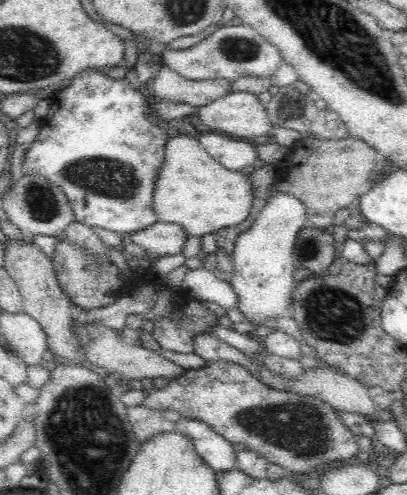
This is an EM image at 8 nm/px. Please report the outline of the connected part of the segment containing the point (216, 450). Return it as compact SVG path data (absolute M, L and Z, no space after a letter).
M182 416L175 422L168 424L167 430L187 437L192 442L195 452L214 472L237 468L235 460L237 447L212 431L206 423Z

